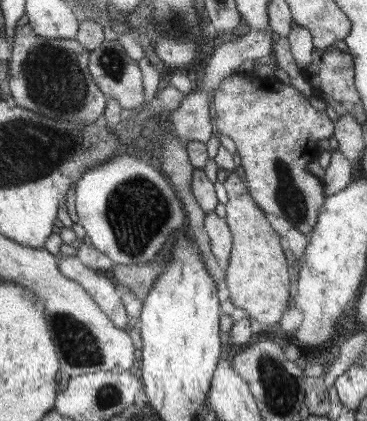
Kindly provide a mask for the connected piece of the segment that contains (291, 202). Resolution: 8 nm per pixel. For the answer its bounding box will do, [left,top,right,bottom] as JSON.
[212,73,334,240]

